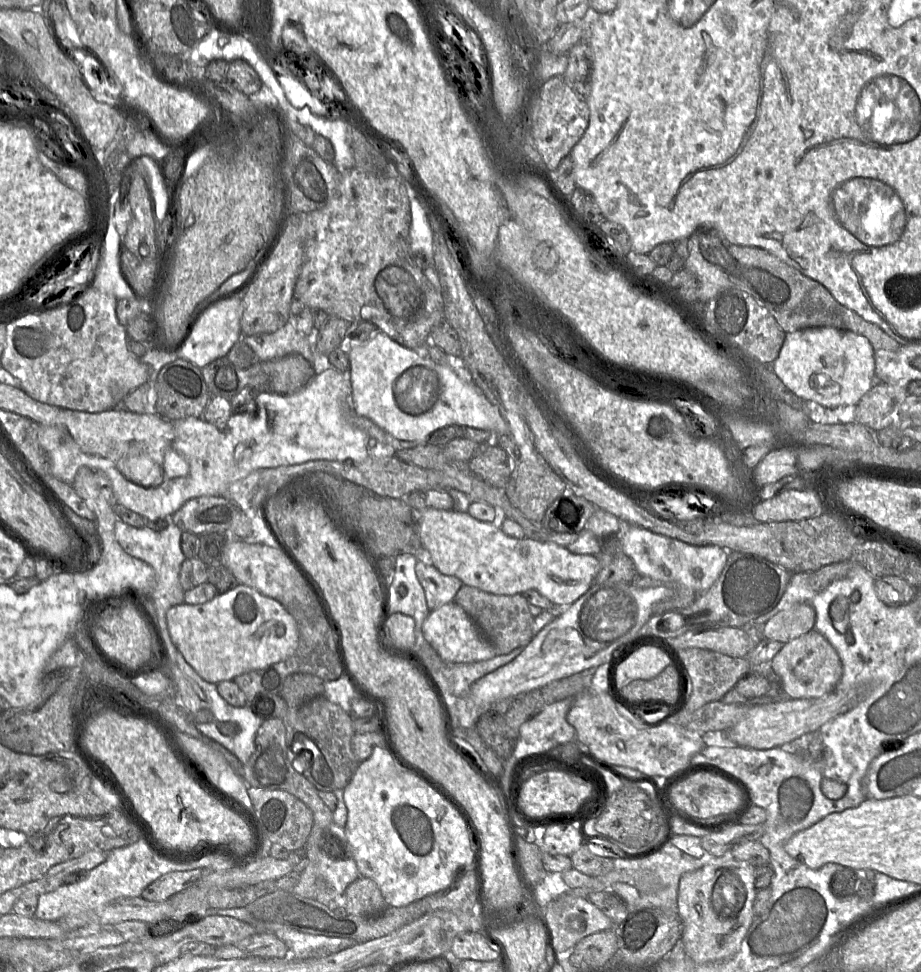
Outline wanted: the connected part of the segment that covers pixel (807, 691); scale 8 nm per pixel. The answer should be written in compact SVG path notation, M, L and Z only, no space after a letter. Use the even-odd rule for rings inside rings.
M815 629L784 643L771 660L770 668L781 679L784 696L792 699L823 697L834 691L843 674L837 651L825 636Z

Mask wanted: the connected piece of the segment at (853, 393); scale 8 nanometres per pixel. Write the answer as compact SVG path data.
M834 327L805 328L786 333L772 370L796 396L826 408L855 407L874 386L874 349L867 338Z

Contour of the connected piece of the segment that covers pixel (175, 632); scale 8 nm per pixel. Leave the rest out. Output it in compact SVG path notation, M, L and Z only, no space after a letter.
M246 585L218 593L204 604L175 605L167 611L166 622L173 645L195 672L212 684L283 661L293 655L299 641L293 615L279 601Z

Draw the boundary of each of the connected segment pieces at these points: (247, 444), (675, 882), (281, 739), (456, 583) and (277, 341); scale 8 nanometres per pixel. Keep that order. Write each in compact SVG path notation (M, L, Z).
M323 363L313 378L291 395L259 392L252 411L231 414L224 430L202 418L170 421L175 439L164 450L162 481L152 487L128 480L109 459L83 452L66 427L38 425L38 442L49 456L50 474L57 479L72 485L81 467L102 471L112 484L117 503L148 520L157 520L172 516L192 498L223 495L229 485L258 469L310 460L365 461L370 436L348 422L351 391L348 370L339 371Z
M670 842L661 851L649 857L631 861L624 866L625 872L633 872L627 875L627 883L637 888L640 897L638 905L627 905L628 912L641 909L660 909L666 915L678 915L678 889L681 876L700 869L712 858L715 856L711 856L706 851L702 857L695 858Z
M281 718L264 720L255 739L255 752L242 764L242 779L248 787L284 790L301 800L313 813L313 830L323 829L333 823L333 811L318 795L316 787L299 774L289 761L286 745L286 728Z
M417 561L415 572L424 589L426 603L430 611L454 602L455 595L464 585L457 577L445 575L434 565L427 565L422 561Z
M294 316L272 333L243 336L242 340L255 352L259 361L268 361L289 353L299 353L314 363L314 335L307 336L296 328Z

